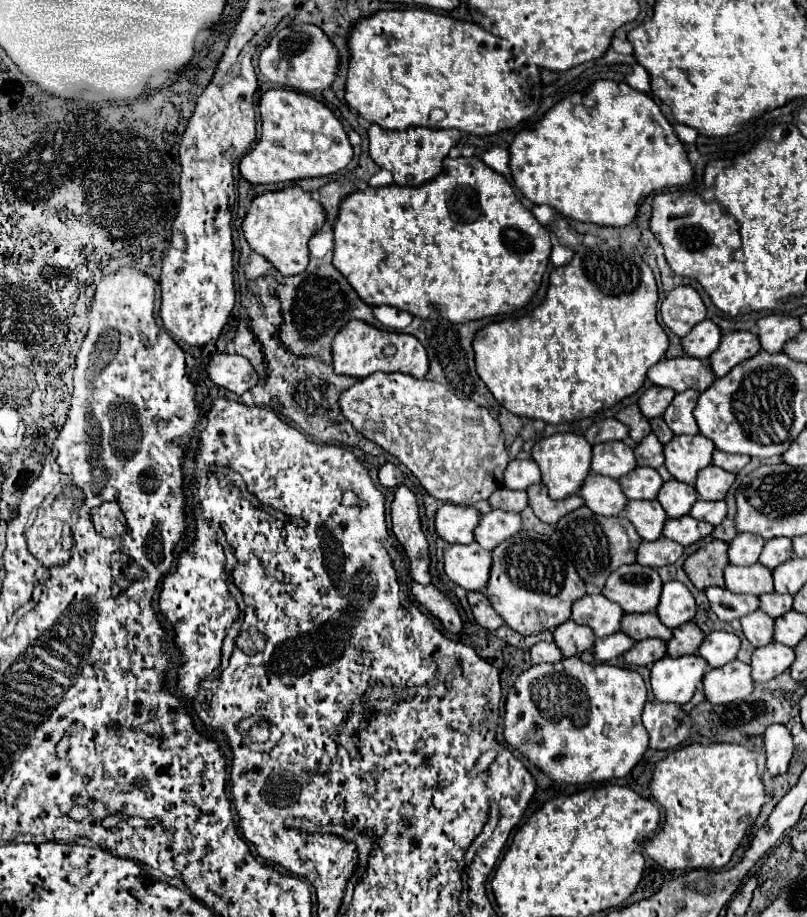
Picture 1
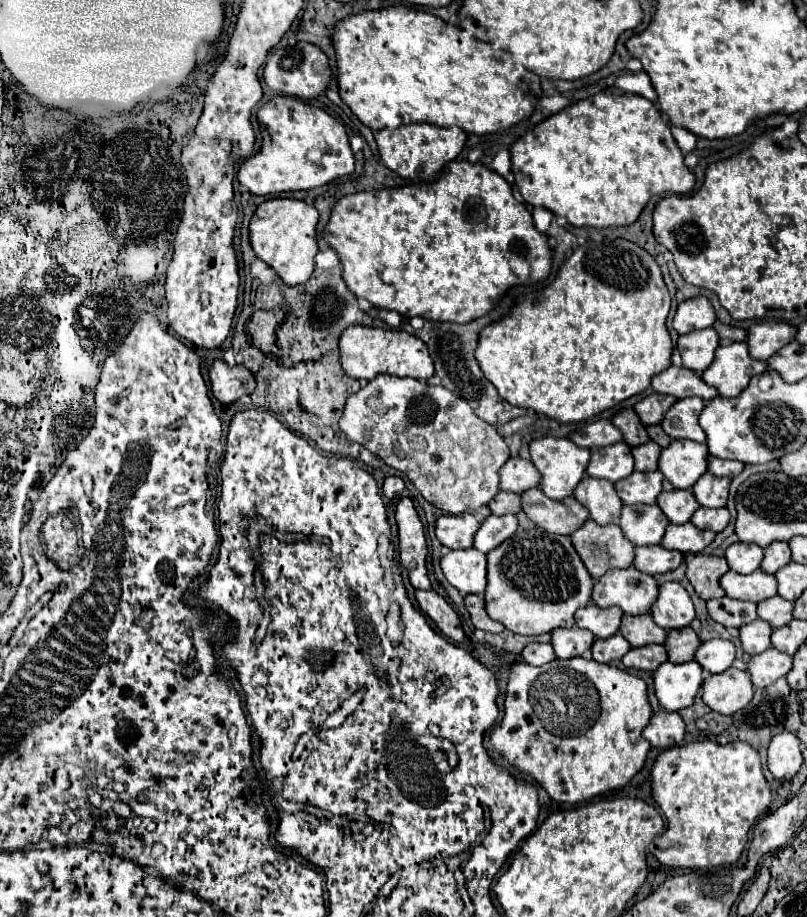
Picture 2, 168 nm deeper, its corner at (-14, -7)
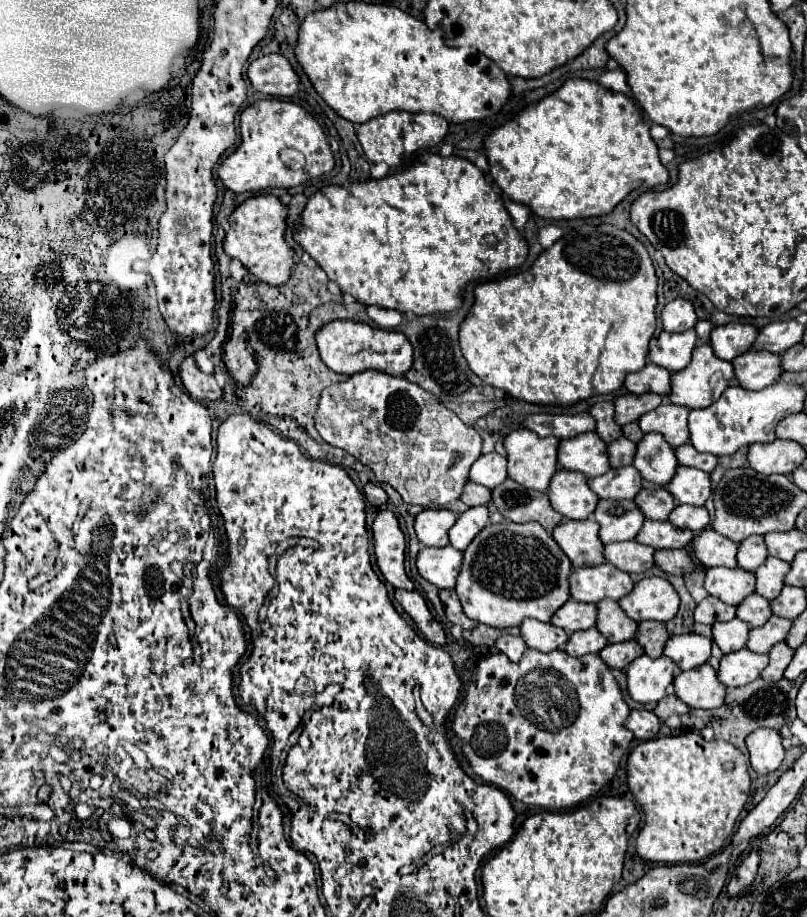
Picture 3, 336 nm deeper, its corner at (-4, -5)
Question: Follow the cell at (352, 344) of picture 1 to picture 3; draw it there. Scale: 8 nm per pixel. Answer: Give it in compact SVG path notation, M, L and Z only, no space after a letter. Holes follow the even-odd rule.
M334 320L320 328L320 332L316 334L316 342L322 362L338 374L352 376L362 370L374 368L392 376L404 376L404 372L412 368L412 344L408 344L408 338L396 330L372 328L364 322L352 320Z

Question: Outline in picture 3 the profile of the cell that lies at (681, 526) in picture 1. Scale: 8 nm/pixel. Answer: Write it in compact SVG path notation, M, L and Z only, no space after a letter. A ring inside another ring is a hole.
M646 520L644 528L636 536L636 540L640 544L652 546L654 550L662 550L662 548L686 548L692 538L694 538L692 530L680 530L680 528L676 528L668 520L666 522Z

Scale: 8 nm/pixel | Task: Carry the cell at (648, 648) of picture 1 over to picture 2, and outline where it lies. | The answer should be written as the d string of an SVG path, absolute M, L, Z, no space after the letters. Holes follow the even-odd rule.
M648 644L642 648L632 648L628 654L622 656L622 664L626 668L648 670L648 672L654 672L666 660L668 660L666 648L662 644Z

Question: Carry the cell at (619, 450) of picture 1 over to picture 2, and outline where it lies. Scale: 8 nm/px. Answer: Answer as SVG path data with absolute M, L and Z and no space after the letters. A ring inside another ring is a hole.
M616 442L612 446L590 450L590 462L586 466L586 474L594 478L604 478L610 482L618 482L634 472L634 458L630 446L624 442Z

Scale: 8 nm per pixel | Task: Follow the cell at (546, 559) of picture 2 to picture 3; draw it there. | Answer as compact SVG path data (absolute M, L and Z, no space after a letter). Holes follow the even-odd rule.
M488 524L464 550L456 594L468 618L494 628L520 626L524 618L550 622L554 612L570 600L570 572L568 556L540 524Z

